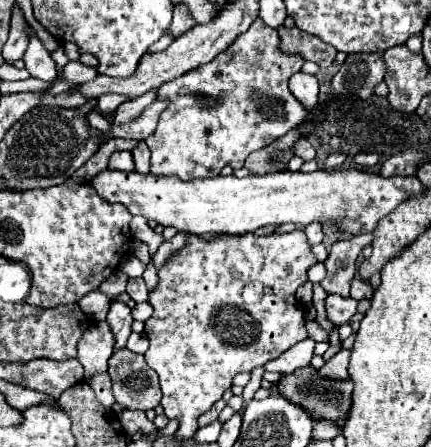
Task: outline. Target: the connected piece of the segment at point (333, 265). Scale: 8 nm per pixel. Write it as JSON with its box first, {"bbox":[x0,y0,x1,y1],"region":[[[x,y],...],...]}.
{"bbox":[321,234,373,296],"region":[[[363,234],[363,236],[353,236],[349,240],[335,242],[329,258],[325,260],[327,276],[321,280],[321,286],[325,288],[327,294],[339,294],[339,296],[349,296],[349,284],[355,276],[355,260],[359,252],[371,244],[373,234]]]}

